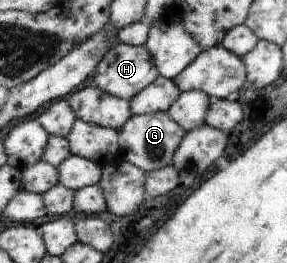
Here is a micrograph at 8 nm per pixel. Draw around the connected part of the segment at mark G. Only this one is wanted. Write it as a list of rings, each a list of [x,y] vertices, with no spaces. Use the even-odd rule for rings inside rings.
[[[160,111],[148,115],[132,115],[131,120],[120,131],[120,136],[121,146],[128,152],[128,160],[146,172],[156,172],[174,164],[175,156],[187,137],[187,130],[169,112]]]

